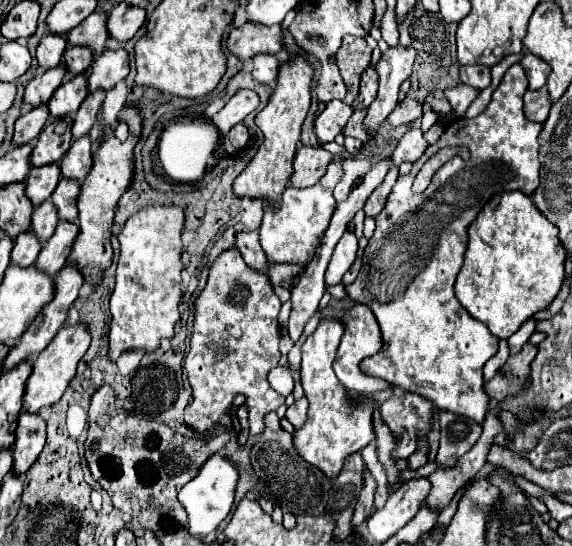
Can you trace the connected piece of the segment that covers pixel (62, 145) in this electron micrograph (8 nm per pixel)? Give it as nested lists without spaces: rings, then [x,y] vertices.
[[[47,124],[39,134],[35,148],[31,152],[31,166],[45,166],[59,162],[63,154],[71,146],[71,130],[67,128],[63,134],[55,134],[55,124]]]

